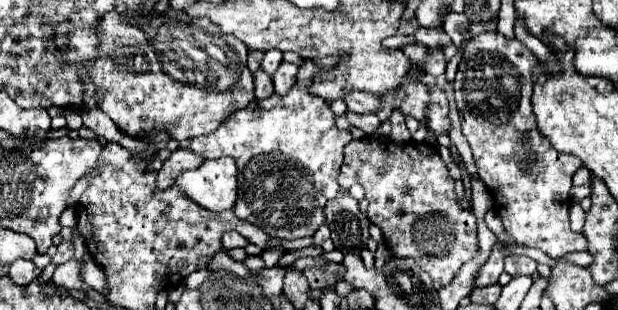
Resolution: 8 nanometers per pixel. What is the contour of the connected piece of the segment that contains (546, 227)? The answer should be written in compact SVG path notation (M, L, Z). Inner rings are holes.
M479 33L471 37L463 47L463 59L459 63L459 71L455 77L455 99L461 115L461 129L467 137L473 159L477 165L477 173L493 195L495 207L503 209L497 215L503 221L505 231L509 233L513 243L540 249L552 259L563 257L575 251L585 251L587 241L582 233L573 233L569 229L569 191L571 177L581 167L577 157L559 153L547 137L543 137L537 129L531 95L533 95L533 79L531 73L539 65L539 59L517 39L507 39L495 33Z

